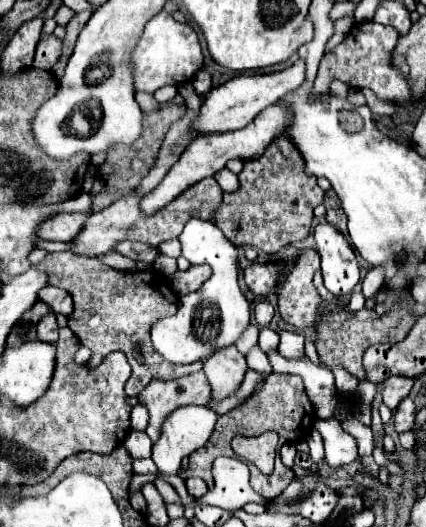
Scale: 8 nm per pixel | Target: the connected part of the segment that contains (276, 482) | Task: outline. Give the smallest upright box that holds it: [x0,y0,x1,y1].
[256,458,294,500]

